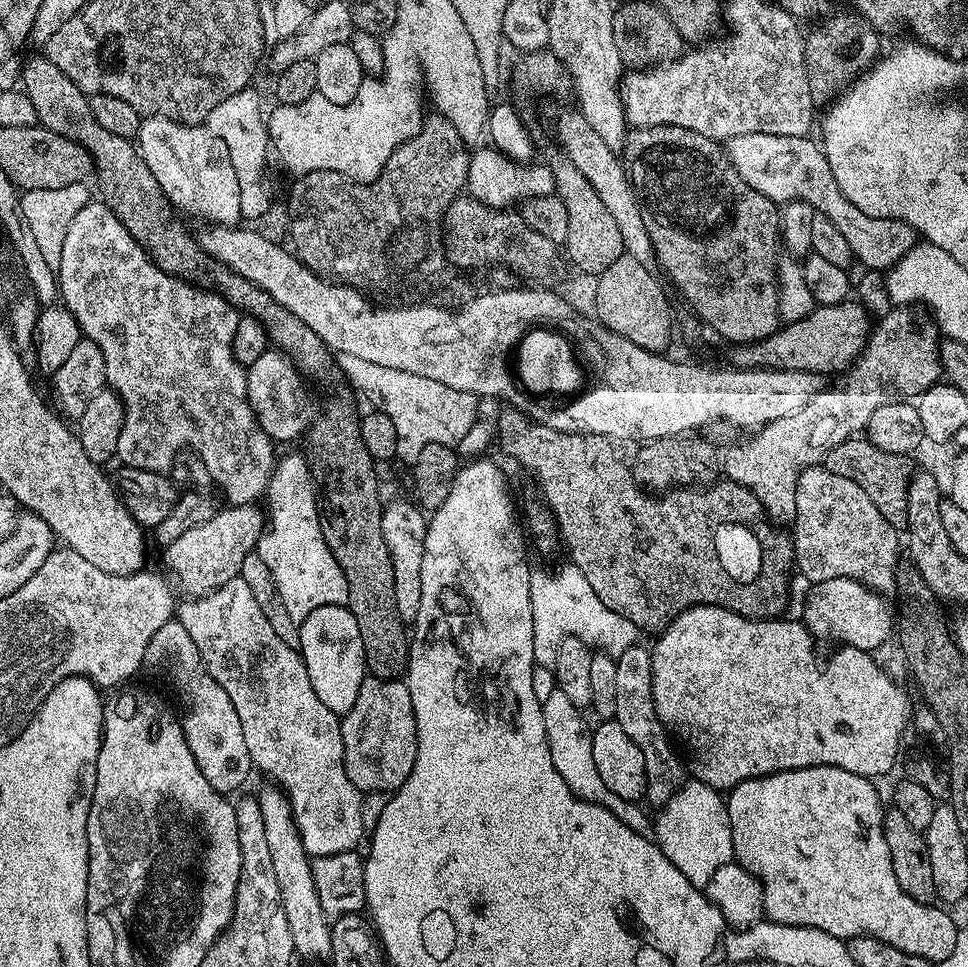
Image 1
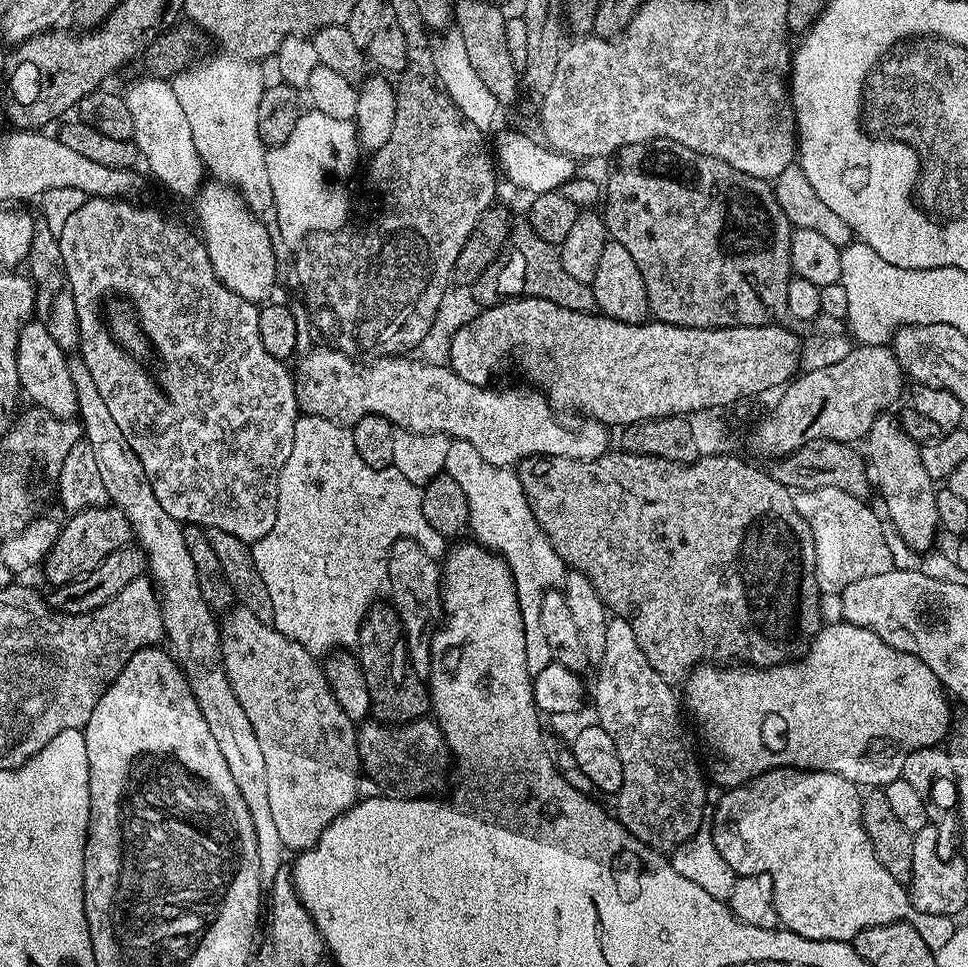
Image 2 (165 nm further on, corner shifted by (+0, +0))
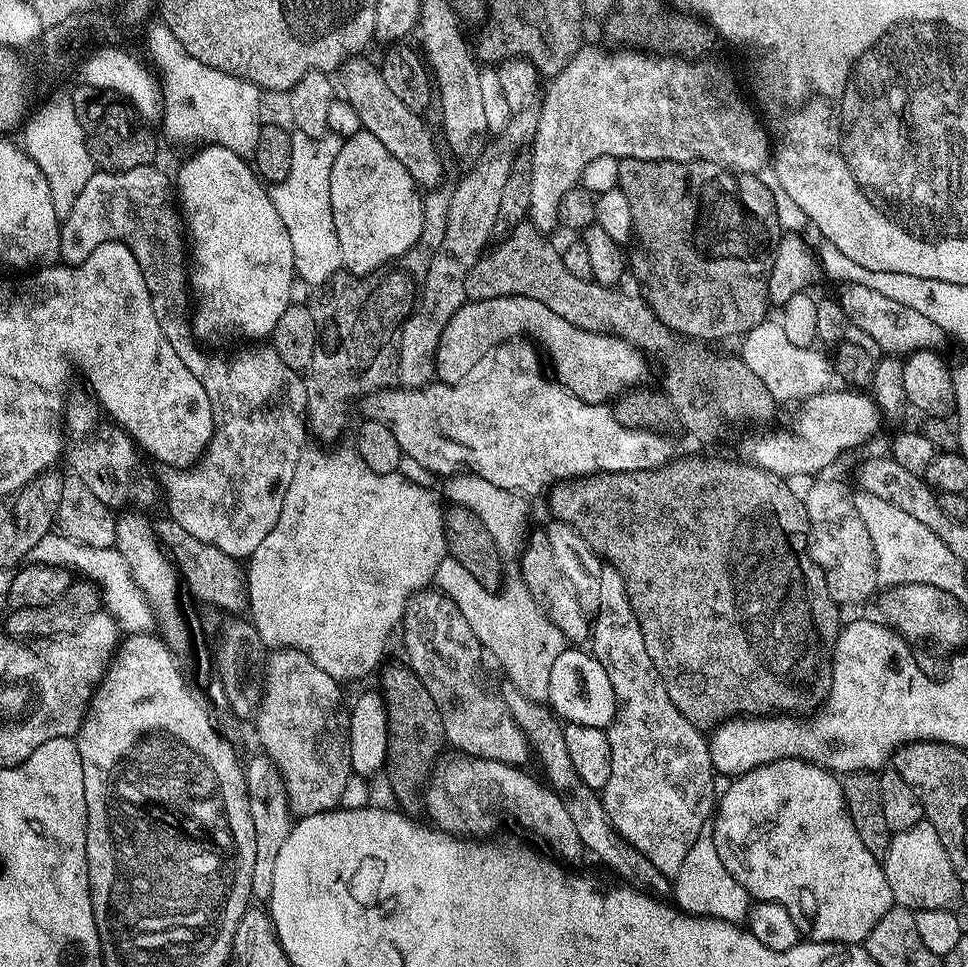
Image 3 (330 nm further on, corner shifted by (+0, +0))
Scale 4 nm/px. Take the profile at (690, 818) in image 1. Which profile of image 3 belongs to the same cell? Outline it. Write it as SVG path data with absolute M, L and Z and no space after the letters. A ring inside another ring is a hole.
M702 834L698 842L694 842L690 854L686 854L686 862L682 862L682 866L674 874L674 896L675 892L675 907L691 916L712 916L716 920L740 922L748 915L748 891L733 878L726 866L722 866L711 834Z

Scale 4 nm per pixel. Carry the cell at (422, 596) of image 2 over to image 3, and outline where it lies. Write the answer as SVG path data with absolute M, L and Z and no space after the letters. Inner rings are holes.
M429 586L413 593L406 602L402 633L404 652L409 668L422 678L422 686L430 690L438 714L442 714L445 741L455 751L468 756L506 762L517 766L527 765L530 749L522 730L512 721L503 699L484 689L480 681L480 639L466 622L464 608L456 605L444 592L435 592Z

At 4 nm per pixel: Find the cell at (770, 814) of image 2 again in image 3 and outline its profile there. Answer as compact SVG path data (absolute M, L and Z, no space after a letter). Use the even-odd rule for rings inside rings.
M775 760L769 764L755 768L742 776L735 777L728 789L721 791L714 809L714 823L710 834L714 838L714 846L718 850L718 858L726 870L748 891L753 901L774 900L781 904L794 918L794 926L798 926L801 937L818 944L858 944L863 945L864 939L874 930L874 926L894 906L890 882L886 882L884 865L866 846L862 846L862 838L858 838L858 830L854 830L854 822L850 822L848 807L844 801L844 785L833 773L819 768L805 760Z

